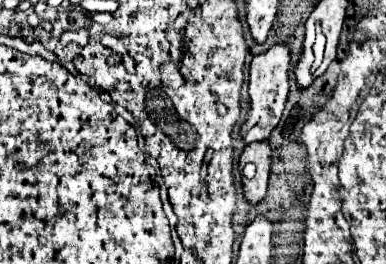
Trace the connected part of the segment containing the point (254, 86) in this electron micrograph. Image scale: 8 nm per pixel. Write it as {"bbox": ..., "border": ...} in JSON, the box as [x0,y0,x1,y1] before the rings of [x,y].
{"bbox":[242,43,292,143],"border":[[[276,43],[262,55],[256,55],[250,63],[250,77],[248,77],[248,93],[250,93],[250,113],[248,119],[242,127],[242,137],[246,143],[254,141],[264,141],[270,137],[272,129],[278,125],[280,115],[284,111],[286,99],[288,99],[288,89],[290,89],[290,79],[288,73],[292,69],[290,61],[290,47],[286,43]]]}

